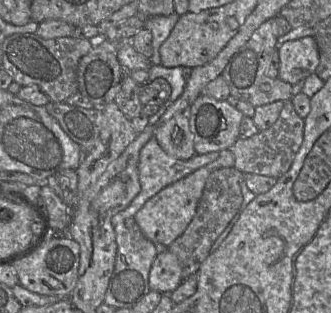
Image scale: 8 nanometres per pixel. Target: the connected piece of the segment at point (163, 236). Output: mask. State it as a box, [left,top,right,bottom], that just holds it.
[133,149,234,249]

